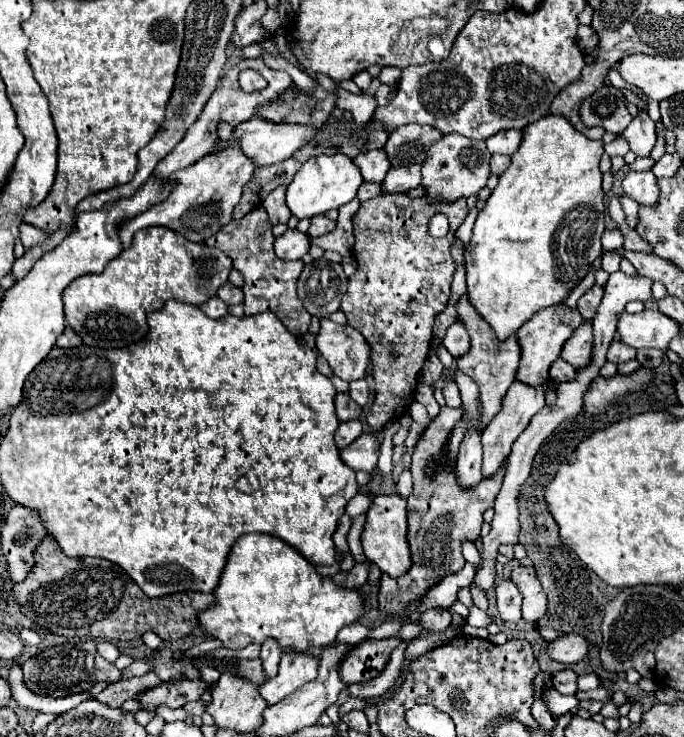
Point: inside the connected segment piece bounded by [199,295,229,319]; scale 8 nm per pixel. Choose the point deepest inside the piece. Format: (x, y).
(215, 308)

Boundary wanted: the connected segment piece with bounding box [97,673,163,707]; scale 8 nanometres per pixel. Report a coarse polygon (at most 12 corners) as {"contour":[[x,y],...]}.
{"contour":[[155,673],[105,687],[97,701],[121,707],[163,681]]}

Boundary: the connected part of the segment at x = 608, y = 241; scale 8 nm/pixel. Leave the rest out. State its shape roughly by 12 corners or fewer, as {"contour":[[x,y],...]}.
{"contour":[[607,229],[603,233],[605,251],[621,249],[623,231]]}

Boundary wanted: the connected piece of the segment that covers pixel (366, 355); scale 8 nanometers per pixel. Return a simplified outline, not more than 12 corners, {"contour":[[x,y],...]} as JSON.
{"contour":[[321,319],[317,351],[347,383],[363,379],[367,339]]}

